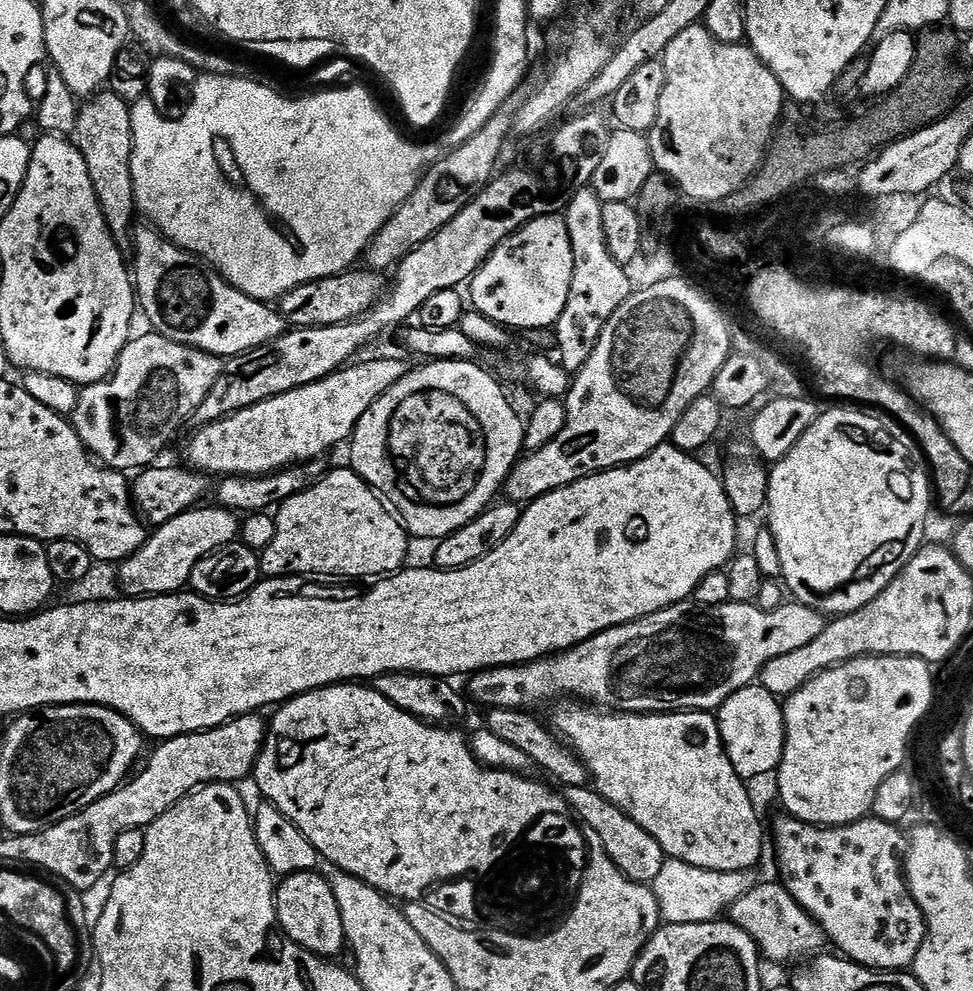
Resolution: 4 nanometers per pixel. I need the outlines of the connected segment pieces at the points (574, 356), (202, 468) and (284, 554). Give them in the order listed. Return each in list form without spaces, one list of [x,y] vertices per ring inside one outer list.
[[[589,186],[580,189],[572,196],[563,213],[570,234],[570,246],[574,250],[574,278],[570,278],[570,298],[566,298],[566,310],[562,310],[562,314],[554,326],[554,333],[556,332],[556,348],[560,351],[558,363],[570,374],[575,374],[582,366],[586,366],[590,354],[594,354],[594,346],[598,342],[606,322],[614,314],[614,310],[618,310],[618,306],[622,306],[622,302],[626,302],[626,298],[634,291],[632,280],[628,277],[629,269],[625,265],[619,264],[614,258],[614,254],[610,254],[610,246],[606,242],[606,234],[602,226],[604,205],[605,203],[600,200],[595,190]]]
[[[364,360],[361,364],[349,363],[313,384],[290,390],[286,394],[271,396],[246,410],[236,412],[213,424],[205,424],[200,433],[188,444],[188,460],[195,471],[211,474],[216,478],[225,476],[267,476],[287,469],[297,462],[316,462],[323,452],[336,448],[347,441],[356,431],[358,422],[376,399],[390,386],[394,386],[410,371],[410,364],[404,360]]]
[[[351,467],[336,468],[329,476],[322,476],[305,492],[294,494],[279,505],[274,542],[260,556],[261,573],[268,578],[384,578],[401,571],[406,564],[410,537],[393,509]]]

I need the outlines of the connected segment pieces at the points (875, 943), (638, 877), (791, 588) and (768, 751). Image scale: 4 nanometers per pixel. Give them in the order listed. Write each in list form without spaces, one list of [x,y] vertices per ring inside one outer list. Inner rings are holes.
[[[781,815],[781,820],[776,824],[776,864],[780,867],[779,879],[782,881],[785,890],[793,896],[803,906],[811,916],[818,922],[818,926],[823,930],[825,937],[829,941],[836,943],[835,951],[843,954],[854,964],[860,964],[864,968],[877,968],[880,972],[898,972],[911,969],[912,963],[916,961],[918,950],[922,950],[924,935],[928,929],[924,922],[924,915],[914,902],[914,898],[908,889],[908,880],[904,877],[904,853],[908,850],[908,842],[905,833],[900,833],[901,829],[890,822],[882,822],[874,815],[867,815],[863,820],[853,824],[843,824],[837,828],[822,828],[819,824],[807,824],[801,820],[796,820],[793,816]]]
[[[591,786],[568,788],[566,799],[568,807],[578,817],[579,823],[584,828],[594,830],[594,834],[598,834],[598,838],[602,838],[602,846],[606,846],[606,854],[612,859],[614,866],[618,870],[622,870],[622,874],[626,878],[649,886],[654,882],[654,878],[658,878],[658,873],[662,871],[666,859],[664,851],[662,846],[658,846],[656,839],[650,834],[646,834],[646,830],[642,830],[642,826],[638,826],[638,822],[634,822],[634,818],[630,818],[625,812],[618,810],[618,806],[614,806],[614,802],[602,798],[602,794]]]
[[[850,407],[854,408],[832,408],[829,412],[821,411],[815,422],[802,434],[802,438],[798,438],[798,442],[794,442],[792,449],[782,459],[771,465],[768,474],[768,502],[766,505],[768,524],[766,524],[766,528],[772,533],[774,542],[778,546],[780,576],[787,591],[791,595],[793,592],[796,595],[793,597],[799,603],[817,608],[828,618],[845,616],[851,612],[862,610],[862,606],[874,602],[874,598],[878,598],[878,594],[882,594],[886,590],[886,586],[890,586],[892,579],[911,562],[912,557],[920,551],[925,543],[924,527],[928,524],[928,511],[932,506],[934,507],[934,491],[929,473],[920,460],[921,465],[912,457],[907,442],[899,440],[878,417],[871,416],[871,411],[859,412],[859,407]]]
[[[759,684],[735,691],[716,710],[719,734],[731,765],[745,780],[771,775],[780,765],[785,742],[784,709],[781,701]]]

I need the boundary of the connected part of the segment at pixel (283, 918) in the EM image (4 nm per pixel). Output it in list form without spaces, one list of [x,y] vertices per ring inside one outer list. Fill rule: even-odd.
[[[319,871],[298,872],[285,875],[276,886],[276,913],[280,919],[278,928],[289,940],[305,948],[316,956],[336,958],[340,951],[345,951],[346,941],[342,926],[342,910],[338,910],[338,901],[334,898],[334,890],[330,890],[327,879],[319,876]]]

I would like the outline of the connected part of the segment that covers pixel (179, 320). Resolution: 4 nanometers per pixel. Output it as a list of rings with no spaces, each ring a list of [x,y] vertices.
[[[154,226],[137,227],[134,232],[134,287],[138,308],[148,319],[153,333],[179,344],[209,352],[211,356],[235,358],[238,354],[266,346],[286,331],[286,321],[271,303],[255,300],[238,290],[208,261],[167,240]]]

